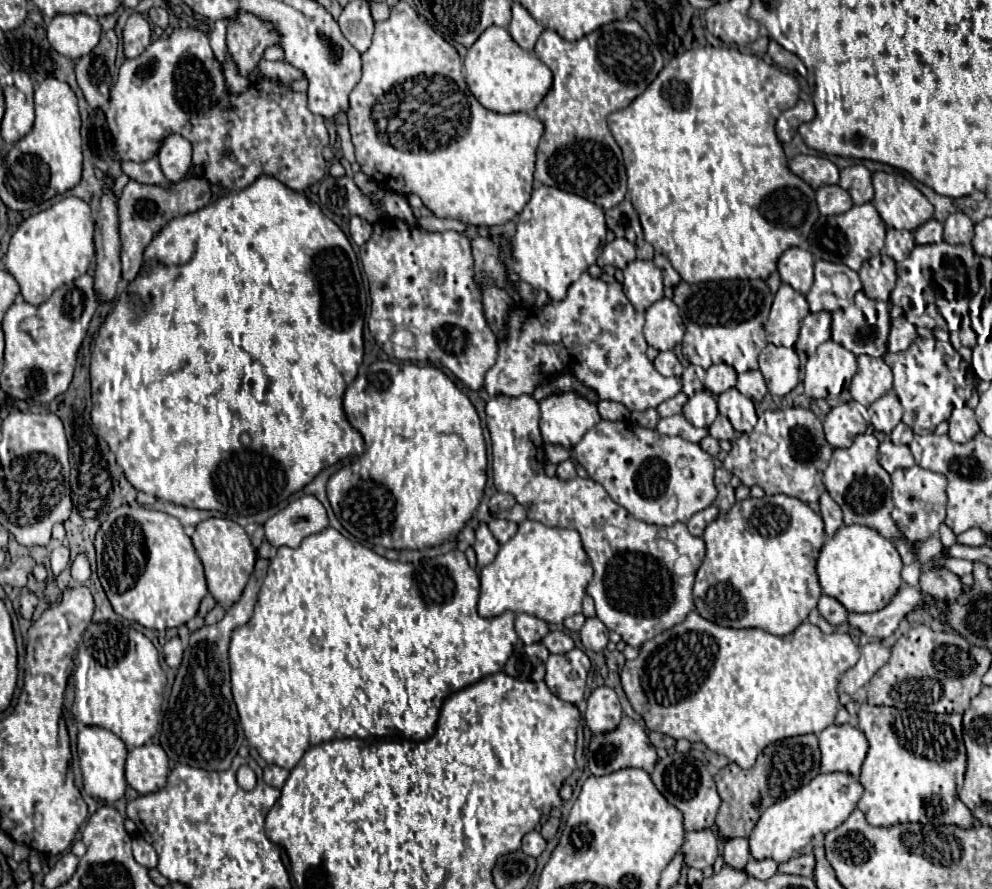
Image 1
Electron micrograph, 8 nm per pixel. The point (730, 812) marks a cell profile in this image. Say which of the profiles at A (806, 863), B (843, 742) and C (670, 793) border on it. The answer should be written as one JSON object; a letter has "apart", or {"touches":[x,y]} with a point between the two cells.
{"A":"apart","B":{"touches":[819,752]},"C":{"touches":[718,795]}}

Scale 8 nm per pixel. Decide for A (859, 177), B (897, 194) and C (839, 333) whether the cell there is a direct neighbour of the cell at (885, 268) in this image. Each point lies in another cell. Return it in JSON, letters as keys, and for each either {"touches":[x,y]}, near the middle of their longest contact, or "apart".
{"A":"apart","B":"apart","C":{"touches":[874,299]}}

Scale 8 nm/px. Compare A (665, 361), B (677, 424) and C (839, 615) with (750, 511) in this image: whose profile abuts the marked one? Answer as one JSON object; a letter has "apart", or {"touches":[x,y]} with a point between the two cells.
{"A":"apart","B":"apart","C":{"touches":[818,600]}}

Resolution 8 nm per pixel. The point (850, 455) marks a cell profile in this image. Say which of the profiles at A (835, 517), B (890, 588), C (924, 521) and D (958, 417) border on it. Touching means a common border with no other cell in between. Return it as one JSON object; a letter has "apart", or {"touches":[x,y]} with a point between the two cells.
{"A":{"touches":[837,504]},"B":{"touches":[872,529]},"C":{"touches":[893,507]},"D":"apart"}

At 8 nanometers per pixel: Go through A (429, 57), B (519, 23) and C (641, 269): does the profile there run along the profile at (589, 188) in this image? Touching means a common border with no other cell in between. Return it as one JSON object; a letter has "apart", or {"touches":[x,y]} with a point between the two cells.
{"A":{"touches":[537,146]},"B":{"touches":[536,40]},"C":"apart"}

